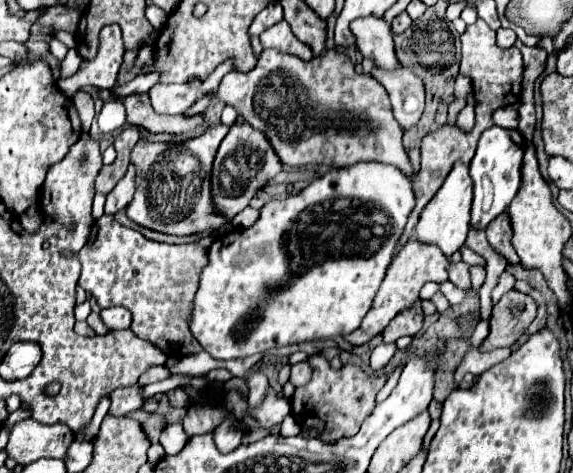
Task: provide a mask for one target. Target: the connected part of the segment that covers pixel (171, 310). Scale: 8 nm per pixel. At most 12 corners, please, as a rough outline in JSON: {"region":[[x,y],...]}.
{"region":[[114,216],[78,252],[78,284],[166,356],[202,346],[190,310],[198,244],[162,244]]}

